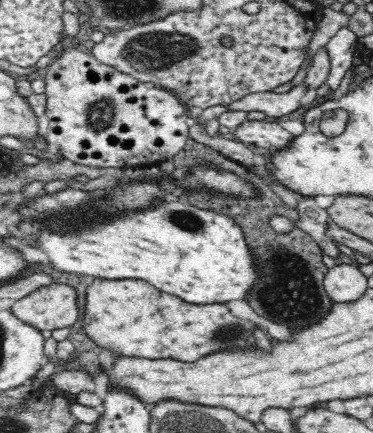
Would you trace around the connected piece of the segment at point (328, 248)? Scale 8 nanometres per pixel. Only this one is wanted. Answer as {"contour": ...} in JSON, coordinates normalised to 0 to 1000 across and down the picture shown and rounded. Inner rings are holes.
{"contour":[[[796,450],[794,457],[799,460],[794,480],[804,501],[796,520],[845,552],[866,577],[866,587],[879,587],[893,596],[909,591],[909,573],[874,543],[871,517],[887,508],[877,485],[850,471],[845,455]]]}

